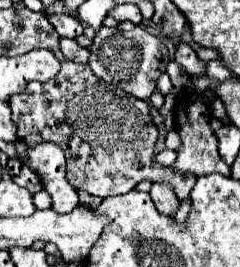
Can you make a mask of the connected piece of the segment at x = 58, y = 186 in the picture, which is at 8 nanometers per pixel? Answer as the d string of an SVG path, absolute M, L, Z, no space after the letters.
M41 143L35 149L29 149L25 165L43 175L41 183L53 199L53 211L69 213L79 205L77 191L65 179L65 155L61 147L53 143Z

